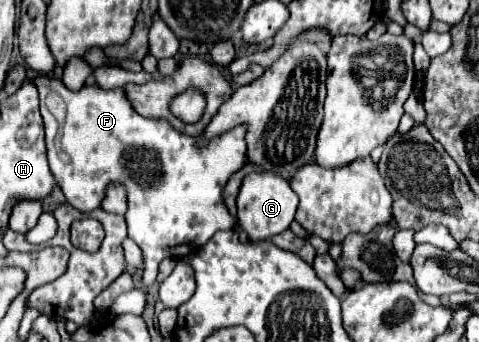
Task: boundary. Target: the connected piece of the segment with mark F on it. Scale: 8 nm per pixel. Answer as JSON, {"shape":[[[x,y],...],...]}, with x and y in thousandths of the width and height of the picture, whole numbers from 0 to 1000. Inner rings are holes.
{"shape":[[[79,222],[71,228],[71,246],[84,269],[84,333],[92,345],[96,374],[104,497],[117,520],[117,538],[129,550],[138,591],[167,620],[192,620],[209,602],[217,556],[230,532],[255,532],[267,550],[267,620],[263,620],[267,696],[276,696],[296,731],[301,754],[296,825],[305,836],[313,836],[326,819],[330,772],[347,749],[380,749],[392,743],[392,731],[413,731],[451,678],[484,673],[493,661],[489,655],[493,637],[476,620],[463,585],[463,556],[476,520],[514,480],[509,462],[514,374],[497,368],[455,398],[455,409],[443,409],[430,433],[413,433],[405,404],[376,392],[372,380],[355,374],[355,363],[347,363],[342,351],[330,357],[288,339],[288,327],[280,327],[276,304],[263,292],[255,257],[213,263],[200,246],[192,246],[175,251],[163,269],[150,269],[146,257],[134,251],[125,228],[104,222]],[[113,281],[125,287],[125,310],[121,298],[109,298]]]}

